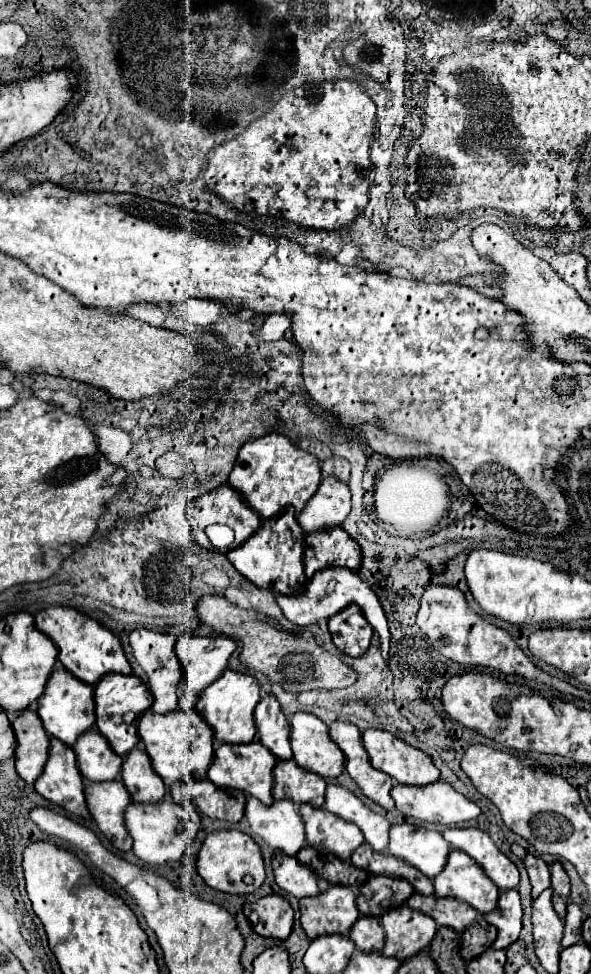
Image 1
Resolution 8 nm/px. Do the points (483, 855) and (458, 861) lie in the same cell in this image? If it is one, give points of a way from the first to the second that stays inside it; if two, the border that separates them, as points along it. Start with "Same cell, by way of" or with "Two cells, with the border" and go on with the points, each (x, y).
Two cells, with the border (452, 849), (462, 850), (471, 856), (483, 868), (490, 881), (493, 881), (499, 887), (500, 891)

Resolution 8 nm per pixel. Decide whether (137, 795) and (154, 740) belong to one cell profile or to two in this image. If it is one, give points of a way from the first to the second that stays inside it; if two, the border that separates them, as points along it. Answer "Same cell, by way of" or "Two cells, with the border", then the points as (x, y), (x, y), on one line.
Two cells, with the border (147, 754), (153, 765), (153, 770), (163, 779), (166, 786)

